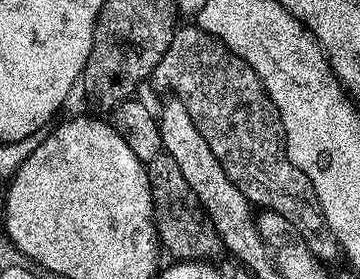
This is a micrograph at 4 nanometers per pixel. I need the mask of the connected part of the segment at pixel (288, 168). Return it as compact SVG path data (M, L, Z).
M199 25L192 27L181 26L175 37L170 41L170 49L158 61L154 72L154 80L160 87L169 91L171 98L186 107L186 113L190 113L190 121L198 125L198 133L206 137L206 145L210 145L210 153L218 157L218 165L226 169L226 177L238 185L238 189L248 202L257 208L282 213L298 233L310 245L310 249L320 261L327 261L338 255L338 244L332 238L332 233L326 225L326 217L320 208L318 193L314 193L314 185L310 185L310 177L302 173L290 161L288 151L284 147L284 130L278 109L270 101L258 73L250 69L248 62L238 57L222 42L215 39L210 33L203 31Z

